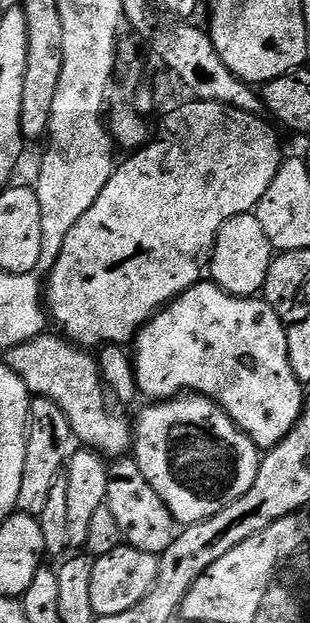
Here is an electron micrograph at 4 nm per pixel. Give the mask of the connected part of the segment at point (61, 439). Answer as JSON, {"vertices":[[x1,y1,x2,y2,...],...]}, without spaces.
{"vertices":[[34,397,29,404,29,429,25,439,25,459,23,460,23,480,19,480,19,496,17,497,17,510,23,514,39,516,47,505,47,499,51,496,51,488,62,477,67,466,67,456,72,455,78,449,79,443,73,429,71,420,63,416,63,408,55,404,55,400]]}

